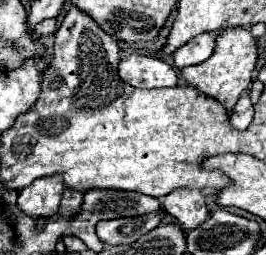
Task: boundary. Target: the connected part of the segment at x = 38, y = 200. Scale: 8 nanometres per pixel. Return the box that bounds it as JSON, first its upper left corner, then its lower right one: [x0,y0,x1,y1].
[18,176,62,218]

